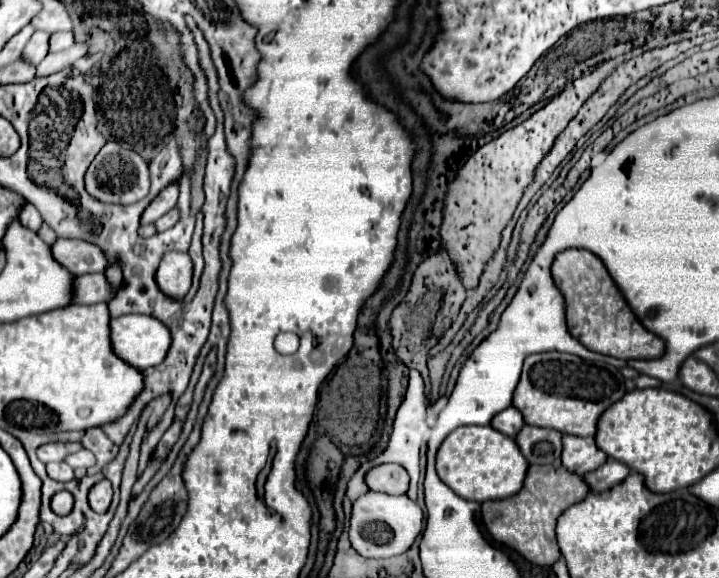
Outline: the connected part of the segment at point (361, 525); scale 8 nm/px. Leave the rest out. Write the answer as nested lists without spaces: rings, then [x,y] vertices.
[[[368,492],[354,502],[350,520],[350,542],[364,558],[392,558],[404,554],[422,534],[424,512],[408,496]]]

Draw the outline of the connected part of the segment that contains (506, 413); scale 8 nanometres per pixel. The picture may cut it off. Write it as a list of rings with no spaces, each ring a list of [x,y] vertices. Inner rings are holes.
[[[514,406],[502,410],[502,412],[496,414],[494,420],[492,420],[492,426],[494,426],[496,430],[500,430],[502,434],[508,434],[508,436],[512,436],[512,438],[516,438],[518,430],[522,430],[524,424],[526,424],[526,422],[522,420],[520,410],[516,410]]]

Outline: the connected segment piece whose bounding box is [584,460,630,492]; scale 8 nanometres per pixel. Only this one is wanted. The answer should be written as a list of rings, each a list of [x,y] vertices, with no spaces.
[[[608,460],[606,466],[600,466],[598,470],[586,474],[584,478],[592,486],[594,492],[602,492],[602,490],[608,490],[610,486],[616,486],[618,482],[622,482],[628,474],[630,474],[630,468],[626,468],[622,462]]]

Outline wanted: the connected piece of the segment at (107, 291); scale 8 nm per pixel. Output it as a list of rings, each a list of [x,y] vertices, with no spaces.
[[[104,274],[78,276],[74,288],[74,304],[108,304],[114,298],[114,294],[118,294],[118,286],[112,286]]]

